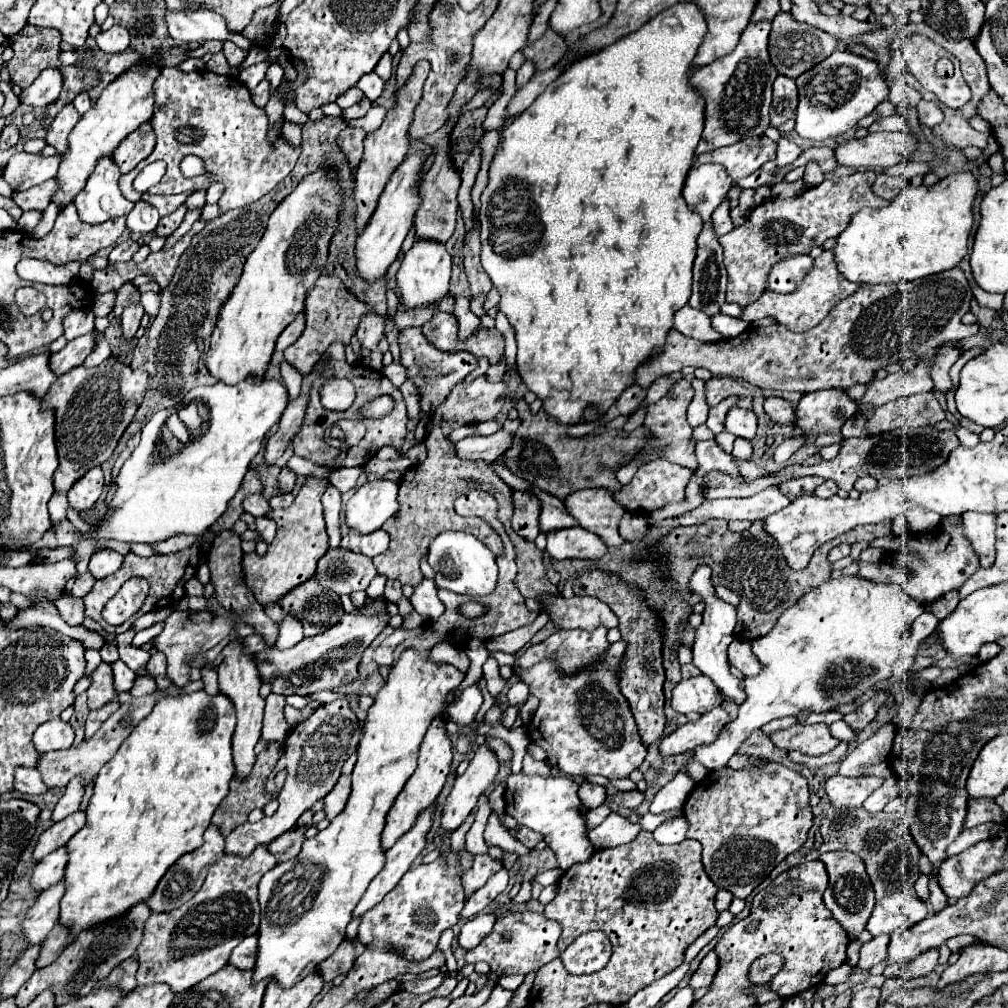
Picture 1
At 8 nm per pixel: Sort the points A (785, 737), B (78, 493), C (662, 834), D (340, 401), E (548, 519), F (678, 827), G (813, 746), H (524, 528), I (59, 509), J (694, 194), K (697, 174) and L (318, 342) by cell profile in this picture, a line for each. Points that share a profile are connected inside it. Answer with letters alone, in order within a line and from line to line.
A G
B
C F
D
E
H
I
J K
L

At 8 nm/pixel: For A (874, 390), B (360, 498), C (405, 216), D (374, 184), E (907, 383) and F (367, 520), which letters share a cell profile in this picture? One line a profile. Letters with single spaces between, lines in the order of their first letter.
A E
B F
C
D

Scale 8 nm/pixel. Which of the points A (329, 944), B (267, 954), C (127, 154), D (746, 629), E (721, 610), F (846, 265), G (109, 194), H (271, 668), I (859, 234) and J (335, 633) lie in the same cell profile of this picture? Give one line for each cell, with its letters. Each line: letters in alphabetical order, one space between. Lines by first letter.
A B
C
D
E
F I
G
H J

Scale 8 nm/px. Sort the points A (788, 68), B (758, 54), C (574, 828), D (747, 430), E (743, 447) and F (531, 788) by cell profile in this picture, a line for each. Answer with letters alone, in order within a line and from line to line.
A
B
C F
D
E

